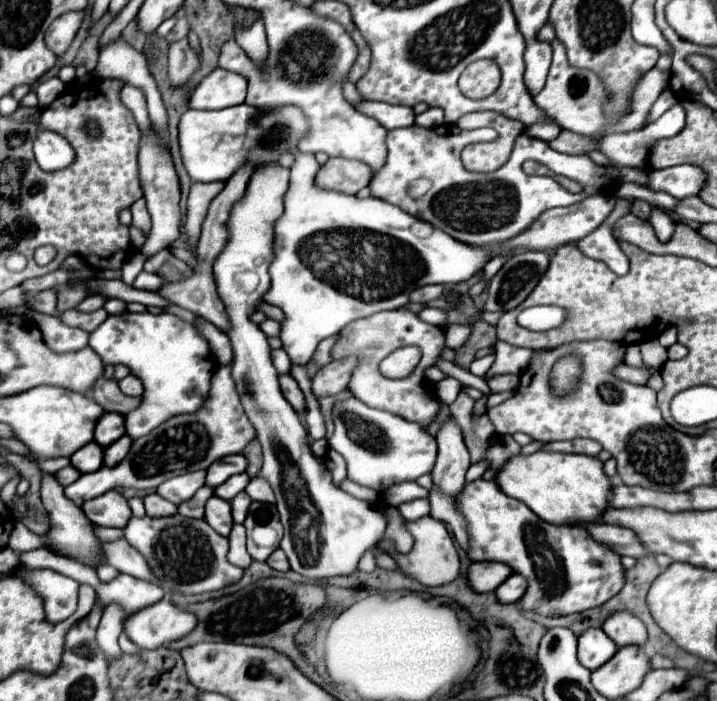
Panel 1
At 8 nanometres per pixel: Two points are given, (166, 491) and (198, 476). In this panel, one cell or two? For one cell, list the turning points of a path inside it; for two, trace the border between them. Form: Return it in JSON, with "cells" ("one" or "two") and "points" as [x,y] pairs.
{"cells":"one","points":[[180,484]]}

